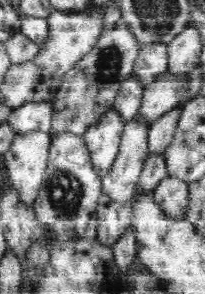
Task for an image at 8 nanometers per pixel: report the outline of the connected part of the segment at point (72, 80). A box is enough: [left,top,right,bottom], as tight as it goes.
[51,20,140,136]

